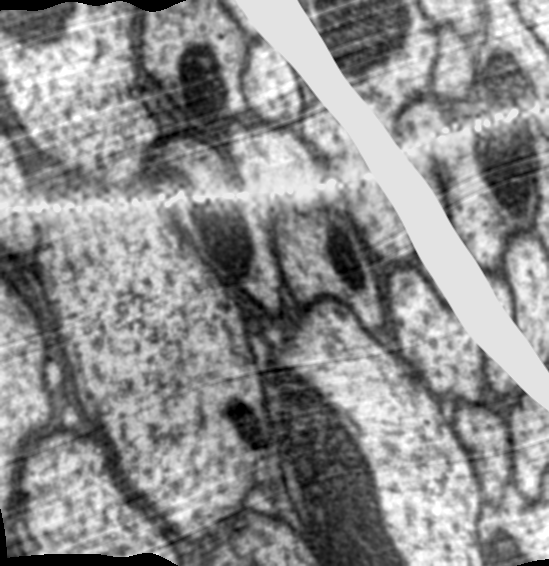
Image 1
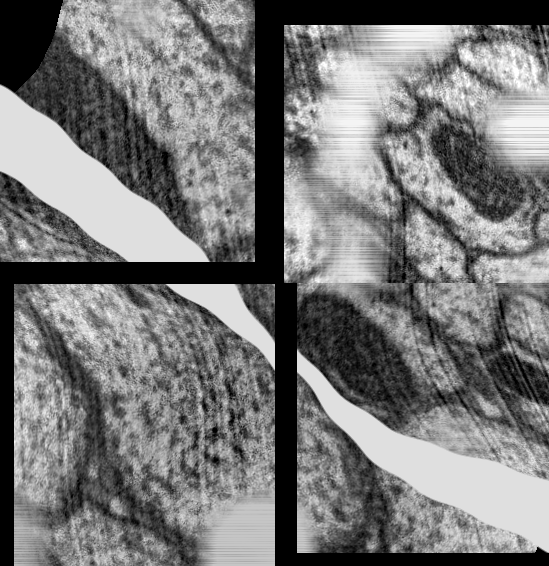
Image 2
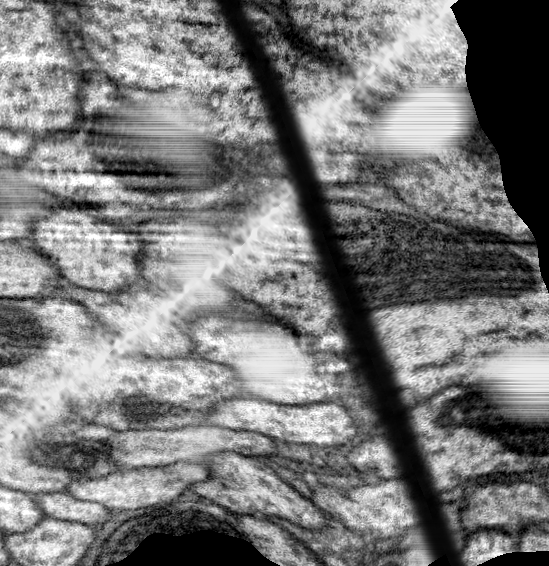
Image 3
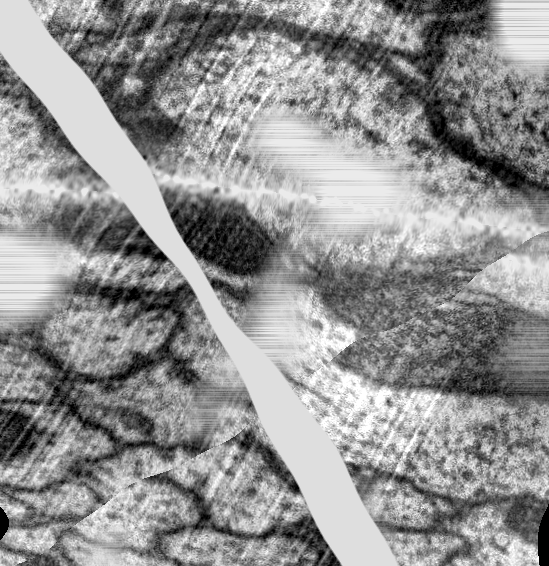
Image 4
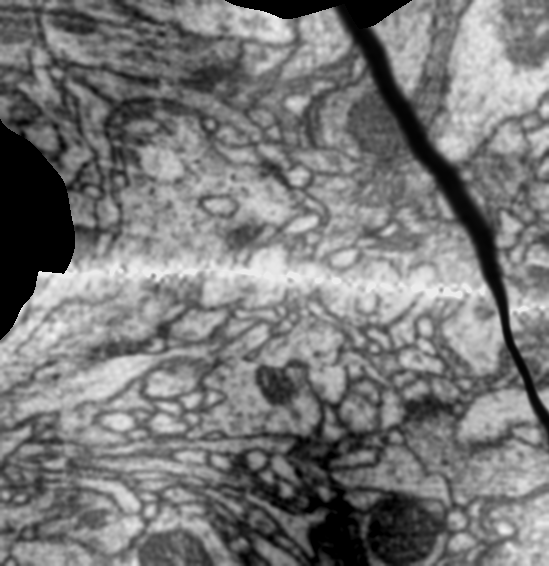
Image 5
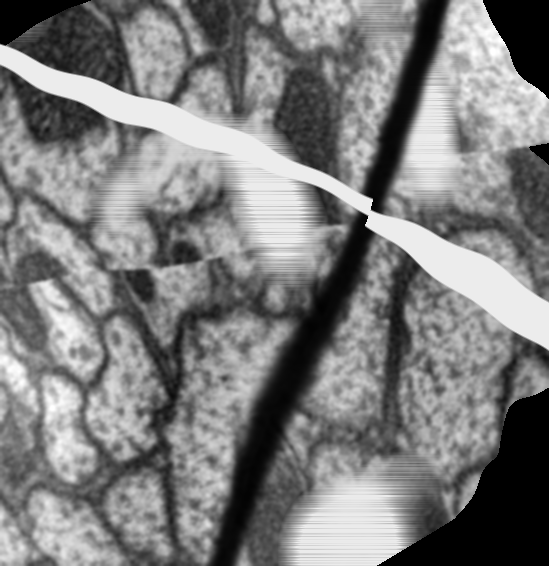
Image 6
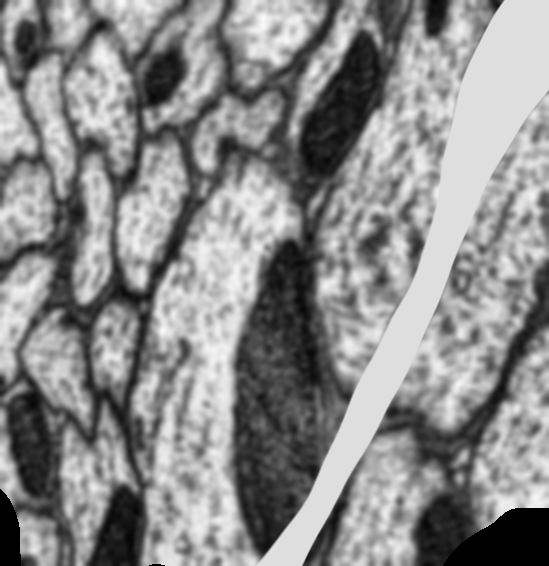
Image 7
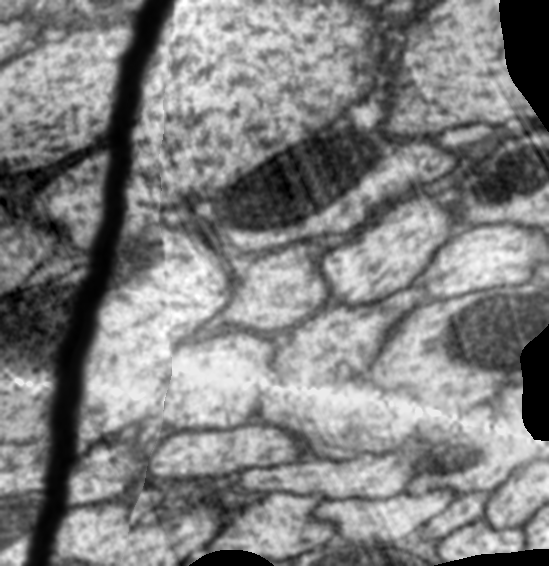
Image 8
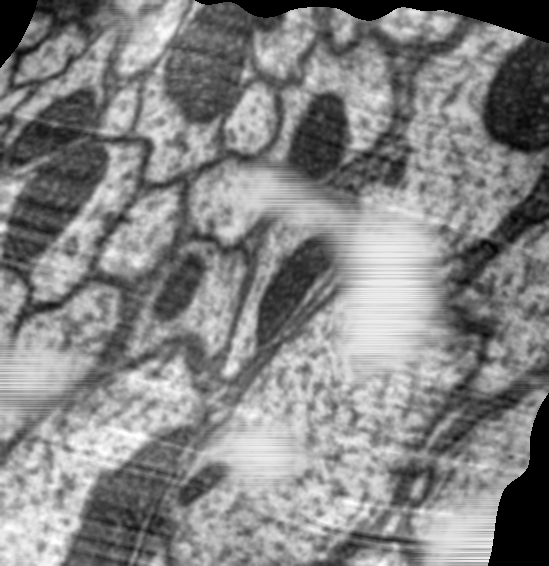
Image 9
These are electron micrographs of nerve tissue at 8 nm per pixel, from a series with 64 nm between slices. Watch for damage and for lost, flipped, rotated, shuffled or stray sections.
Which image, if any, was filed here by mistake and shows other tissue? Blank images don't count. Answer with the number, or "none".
5

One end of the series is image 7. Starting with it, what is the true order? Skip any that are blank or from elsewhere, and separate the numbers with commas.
7, 4, 8, 3, 6, 2, 1, 9

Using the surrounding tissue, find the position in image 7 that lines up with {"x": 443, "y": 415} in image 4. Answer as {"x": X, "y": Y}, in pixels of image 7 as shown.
{"x": 209, "y": 413}

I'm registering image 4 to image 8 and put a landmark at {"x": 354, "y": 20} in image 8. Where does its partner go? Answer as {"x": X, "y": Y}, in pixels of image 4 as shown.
{"x": 187, "y": 92}

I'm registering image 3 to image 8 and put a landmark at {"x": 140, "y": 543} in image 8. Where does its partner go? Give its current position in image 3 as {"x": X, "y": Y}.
{"x": 371, "y": 498}

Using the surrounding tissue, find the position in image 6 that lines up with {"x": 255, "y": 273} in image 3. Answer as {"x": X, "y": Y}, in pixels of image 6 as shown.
{"x": 202, "y": 345}

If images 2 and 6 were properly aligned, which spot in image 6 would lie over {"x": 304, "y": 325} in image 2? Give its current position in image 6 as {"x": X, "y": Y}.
{"x": 323, "y": 210}

